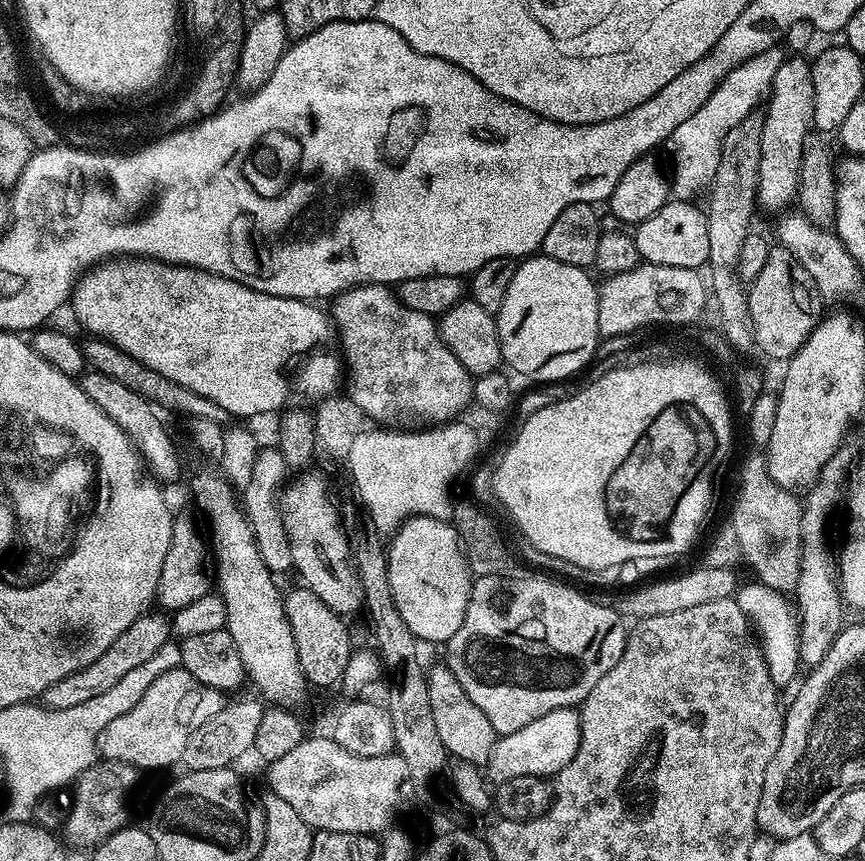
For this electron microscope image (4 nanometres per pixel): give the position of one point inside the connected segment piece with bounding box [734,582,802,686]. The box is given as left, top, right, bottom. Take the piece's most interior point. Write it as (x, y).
(775, 619)

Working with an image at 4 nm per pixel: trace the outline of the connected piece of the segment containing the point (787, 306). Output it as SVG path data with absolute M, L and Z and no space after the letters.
M783 246L769 247L766 266L747 285L746 295L751 339L772 360L791 360L822 319L822 299L814 278L790 249Z

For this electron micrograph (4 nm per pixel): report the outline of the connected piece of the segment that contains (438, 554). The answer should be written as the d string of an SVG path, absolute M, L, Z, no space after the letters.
M413 516L400 526L391 540L392 545L389 543L386 551L390 594L394 598L394 606L398 606L402 622L410 626L417 641L429 640L432 644L443 645L450 638L454 638L454 634L458 634L458 626L462 626L462 618L466 618L468 601L474 596L474 577L468 567L468 561L464 559L460 533L447 519L438 516Z

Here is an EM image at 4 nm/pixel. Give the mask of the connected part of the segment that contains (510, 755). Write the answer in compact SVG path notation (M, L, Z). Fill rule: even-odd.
M575 707L550 710L550 714L542 714L542 718L534 718L530 726L522 726L522 730L497 739L486 765L487 779L493 785L499 786L510 782L510 778L519 776L555 777L562 770L562 766L566 766L566 762L574 758L579 745L579 711Z

